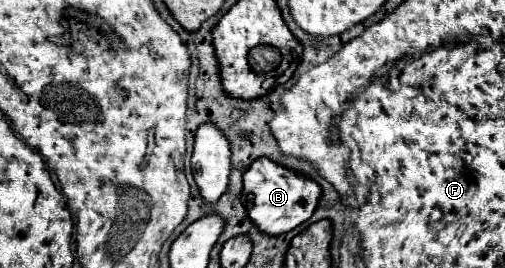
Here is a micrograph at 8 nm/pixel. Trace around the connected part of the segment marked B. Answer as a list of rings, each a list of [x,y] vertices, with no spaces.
[[[257,159],[249,171],[243,175],[241,203],[245,205],[247,217],[265,235],[283,235],[303,221],[307,221],[321,197],[321,187],[311,179],[305,179],[269,159]]]

